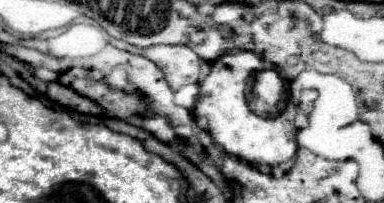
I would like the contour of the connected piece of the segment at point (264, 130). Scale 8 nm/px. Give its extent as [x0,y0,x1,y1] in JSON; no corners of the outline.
[195,51,297,165]

